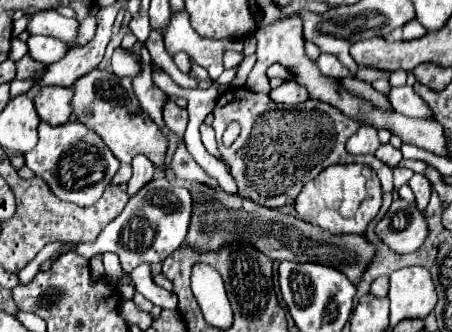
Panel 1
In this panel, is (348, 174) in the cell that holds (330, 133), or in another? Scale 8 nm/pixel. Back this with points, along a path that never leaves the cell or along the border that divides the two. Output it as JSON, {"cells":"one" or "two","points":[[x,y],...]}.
{"cells":"two","points":[[295,204],[304,185],[315,179],[330,165],[337,164],[359,163],[372,168],[381,181],[383,193]]}

